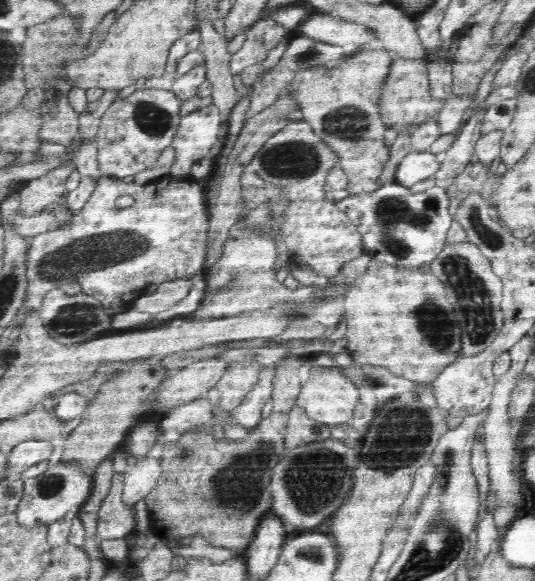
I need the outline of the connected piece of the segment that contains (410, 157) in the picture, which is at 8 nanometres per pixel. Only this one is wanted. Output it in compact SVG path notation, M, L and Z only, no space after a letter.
M412 151L398 165L395 182L402 187L412 187L416 183L430 179L440 170L440 162L430 151Z

